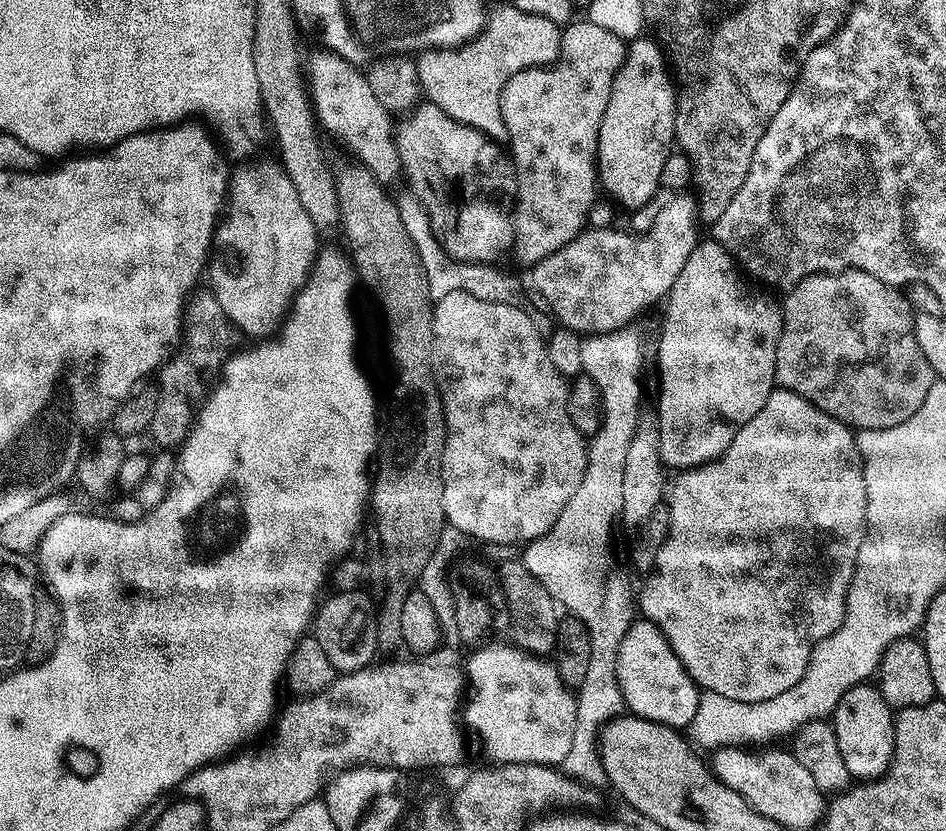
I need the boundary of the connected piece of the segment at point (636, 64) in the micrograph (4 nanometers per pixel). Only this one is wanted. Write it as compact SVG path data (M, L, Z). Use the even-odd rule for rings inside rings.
M637 38L627 45L624 64L616 72L612 83L610 102L606 102L606 114L602 114L602 126L598 134L596 166L598 180L606 191L618 196L628 208L640 208L656 192L664 167L668 164L668 151L674 148L676 139L677 85L666 63L666 52L655 39Z

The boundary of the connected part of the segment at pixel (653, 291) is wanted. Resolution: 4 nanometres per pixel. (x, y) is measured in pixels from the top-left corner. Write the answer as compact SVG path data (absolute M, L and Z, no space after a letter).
M689 195L678 196L655 214L652 224L644 232L630 233L616 230L614 226L586 228L554 254L533 265L532 284L563 327L579 334L616 332L620 328L629 327L633 323L631 320L642 315L651 304L659 305L672 289L686 259L698 243L696 228L698 217L695 199Z

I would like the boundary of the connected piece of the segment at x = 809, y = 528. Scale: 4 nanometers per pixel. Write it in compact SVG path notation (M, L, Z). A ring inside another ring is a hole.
M773 390L766 406L762 406L762 410L758 410L758 414L754 414L754 418L750 418L750 422L746 422L746 426L742 426L738 430L738 434L734 434L734 442L730 442L730 446L726 446L726 450L717 460L711 460L708 464L700 464L697 468L683 469L677 476L680 477L673 484L671 481L670 491L666 496L668 524L666 523L664 541L656 555L656 567L647 573L645 580L648 581L641 588L638 588L639 615L650 621L654 626L658 626L658 630L664 635L666 642L674 650L674 654L680 659L682 666L688 671L688 677L704 692L722 694L722 698L734 698L734 702L766 702L766 698L774 698L776 695L782 694L782 690L790 690L790 686L794 686L794 682L798 682L802 678L802 674L806 674L806 666L810 662L810 654L814 650L814 646L822 638L834 634L834 630L838 630L838 626L842 626L842 618L846 614L846 598L848 597L848 587L852 581L852 575L856 569L858 546L862 546L864 533L868 530L868 495L866 494L862 461L856 451L856 438L853 429L840 420L834 419L830 414L818 410L818 406L806 402L806 398L802 398L798 394Z

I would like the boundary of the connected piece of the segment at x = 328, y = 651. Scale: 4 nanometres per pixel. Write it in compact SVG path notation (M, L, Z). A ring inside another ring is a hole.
M363 591L336 592L328 601L316 609L314 617L314 635L318 646L330 658L330 662L336 668L337 673L349 673L358 671L371 665L377 659L376 648L376 616L377 609L372 600Z

